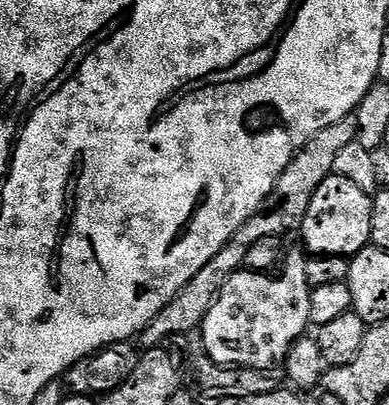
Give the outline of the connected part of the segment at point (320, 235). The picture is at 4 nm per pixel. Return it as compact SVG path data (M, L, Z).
M331 174L328 180L324 180L324 184L320 184L316 196L312 196L312 205L308 207L308 216L304 216L302 221L300 237L302 237L303 243L301 242L301 245L314 256L320 254L345 254L347 256L359 254L365 246L371 245L373 203L373 197L360 192L360 188L356 188L356 184L352 184L352 180L344 180L344 176Z

